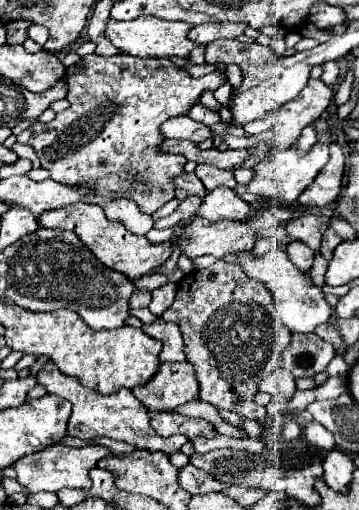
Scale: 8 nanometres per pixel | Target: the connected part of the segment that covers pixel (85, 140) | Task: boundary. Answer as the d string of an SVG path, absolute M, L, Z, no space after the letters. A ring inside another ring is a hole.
M90 54L84 56L82 62L84 62L84 70L72 72L68 76L66 98L70 100L70 108L56 114L56 118L48 124L34 124L32 128L24 130L16 141L32 146L40 158L40 166L50 170L54 174L54 182L60 182L64 186L78 186L78 184L84 186L90 180L90 188L92 188L92 182L108 174L116 174L122 179L132 178L137 174L148 186L146 192L131 188L115 194L115 197L134 200L140 212L154 214L158 208L162 208L168 200L174 198L172 180L184 170L186 164L186 158L182 158L182 154L176 156L160 150L164 142L164 136L160 134L162 122L174 116L188 114L190 108L200 102L200 96L204 92L214 92L218 86L226 82L226 74L222 70L214 70L202 78L192 78L184 70L178 70L168 58L134 58L126 54L116 54L110 58Z

